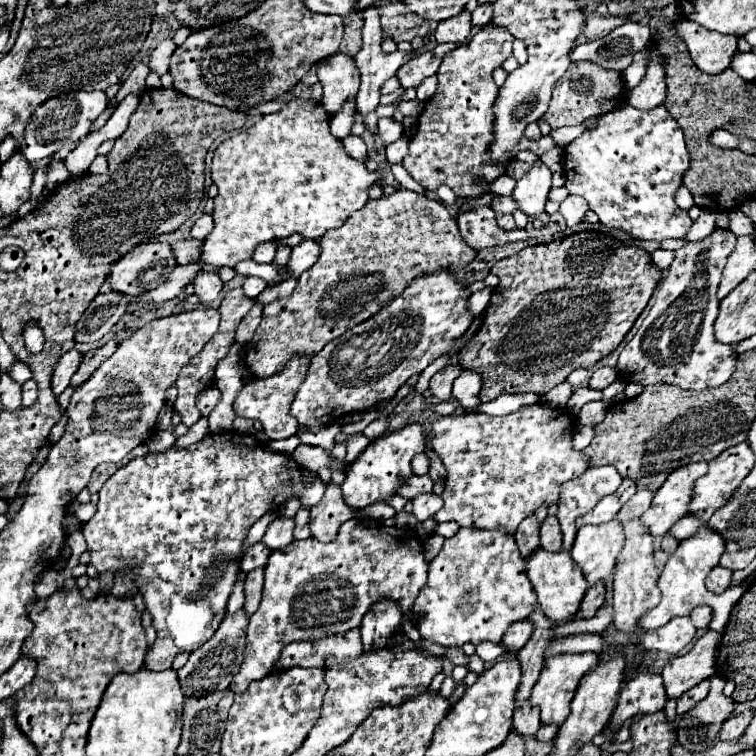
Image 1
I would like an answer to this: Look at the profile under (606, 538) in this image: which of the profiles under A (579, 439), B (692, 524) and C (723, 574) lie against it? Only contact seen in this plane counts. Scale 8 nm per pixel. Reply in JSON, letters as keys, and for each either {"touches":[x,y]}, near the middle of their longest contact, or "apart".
{"A":"apart","B":"apart","C":"apart"}

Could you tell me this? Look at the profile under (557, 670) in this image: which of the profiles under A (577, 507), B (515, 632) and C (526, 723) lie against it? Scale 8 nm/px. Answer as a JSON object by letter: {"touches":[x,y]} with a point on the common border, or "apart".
{"A":"apart","B":"apart","C":{"touches":[537,708]}}

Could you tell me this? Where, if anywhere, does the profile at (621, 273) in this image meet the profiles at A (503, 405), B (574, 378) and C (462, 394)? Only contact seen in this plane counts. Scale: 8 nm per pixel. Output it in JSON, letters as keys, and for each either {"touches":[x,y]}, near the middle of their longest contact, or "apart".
{"A":{"touches":[513,393]},"B":{"touches":[576,368]},"C":{"touches":[480,384]}}

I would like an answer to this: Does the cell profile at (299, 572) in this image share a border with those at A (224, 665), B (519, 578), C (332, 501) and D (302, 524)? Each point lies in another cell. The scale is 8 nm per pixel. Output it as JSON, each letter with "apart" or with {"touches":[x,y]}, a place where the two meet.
{"A":{"touches":[243,653]},"B":{"touches":[421,587]},"C":{"touches":[334,536]},"D":{"touches":[302,538]}}

